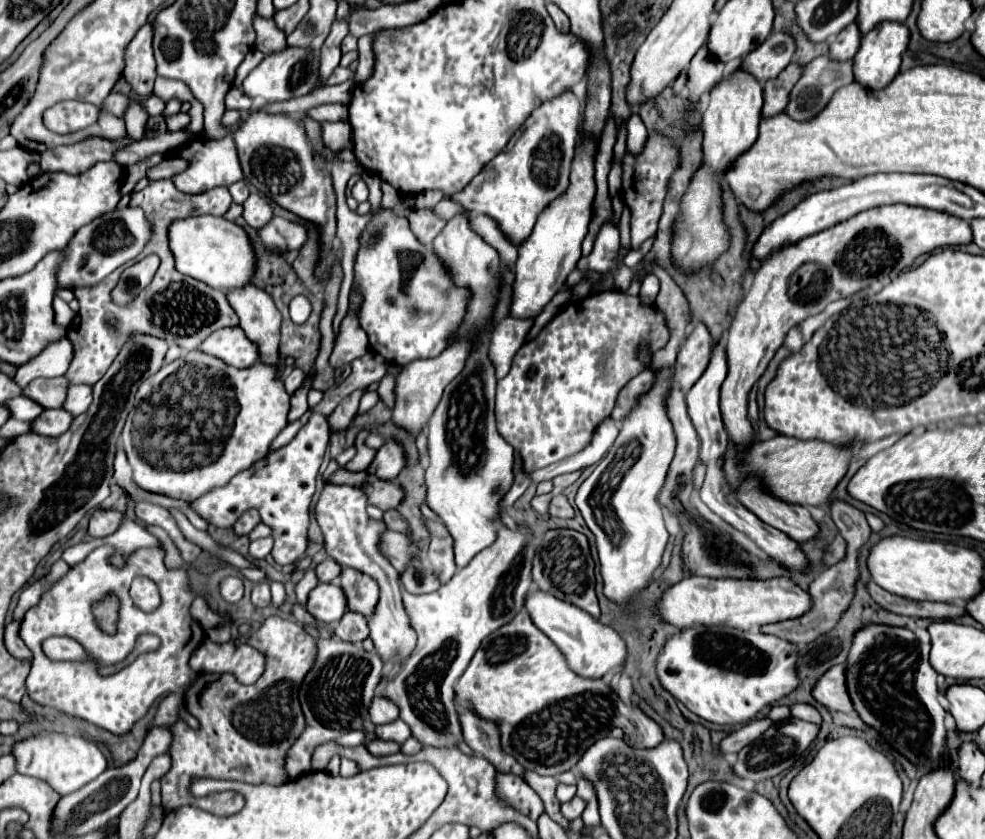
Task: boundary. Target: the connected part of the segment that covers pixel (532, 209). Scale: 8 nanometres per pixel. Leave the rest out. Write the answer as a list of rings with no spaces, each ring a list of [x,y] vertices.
[[[563,91],[561,95],[541,103],[541,107],[525,119],[519,135],[513,137],[507,147],[471,179],[465,191],[455,193],[451,199],[473,213],[485,213],[497,219],[501,231],[519,245],[529,237],[539,213],[569,185],[569,169],[579,135],[579,123],[581,101],[573,91]]]

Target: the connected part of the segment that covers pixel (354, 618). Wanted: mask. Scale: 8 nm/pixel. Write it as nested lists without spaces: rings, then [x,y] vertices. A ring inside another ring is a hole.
[[[347,611],[343,615],[343,619],[335,625],[333,629],[335,637],[339,637],[341,641],[349,641],[349,643],[357,643],[369,637],[369,627],[367,627],[367,619],[361,613],[355,611]]]

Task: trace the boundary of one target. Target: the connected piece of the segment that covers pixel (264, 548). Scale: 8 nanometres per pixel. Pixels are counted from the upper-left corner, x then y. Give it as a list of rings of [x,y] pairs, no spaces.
[[[265,537],[265,539],[257,539],[249,545],[249,555],[253,559],[265,559],[269,553],[271,553],[271,547],[273,547],[273,539],[271,537]]]

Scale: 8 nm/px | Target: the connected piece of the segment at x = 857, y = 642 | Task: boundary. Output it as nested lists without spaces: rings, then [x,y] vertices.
[[[869,625],[853,637],[847,665],[847,689],[859,717],[877,729],[899,753],[929,773],[943,765],[945,709],[939,703],[937,671],[929,663],[929,645],[923,647],[913,631],[889,625]]]

